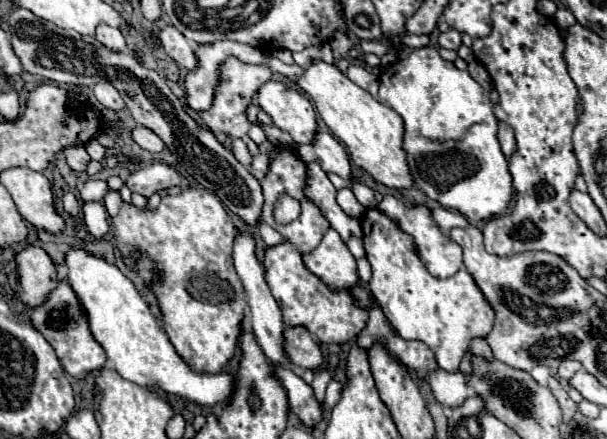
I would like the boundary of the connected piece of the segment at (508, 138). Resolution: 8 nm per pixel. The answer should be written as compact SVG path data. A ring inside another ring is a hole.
M499 123L497 139L499 139L501 151L505 153L505 157L511 157L513 149L515 149L515 137L513 137L513 129L511 129L507 123Z

